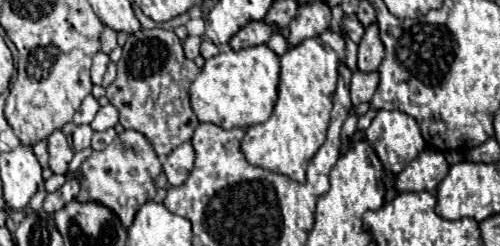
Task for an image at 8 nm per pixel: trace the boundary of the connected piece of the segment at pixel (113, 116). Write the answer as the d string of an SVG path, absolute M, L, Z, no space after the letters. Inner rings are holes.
M106 105L106 107L100 107L100 111L92 119L90 127L94 131L106 131L106 129L114 127L116 123L118 123L118 109L114 105Z

